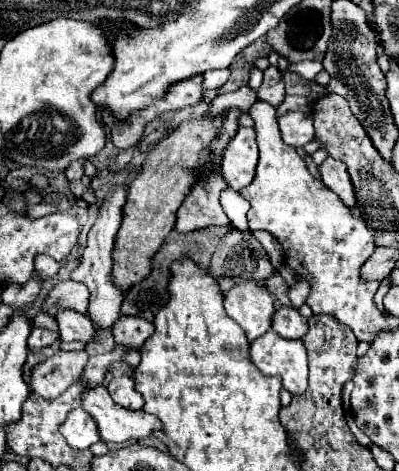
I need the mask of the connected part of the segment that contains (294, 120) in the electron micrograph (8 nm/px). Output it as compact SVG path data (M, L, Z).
M289 112L278 119L278 125L284 143L292 147L304 147L314 141L313 117L310 114Z

